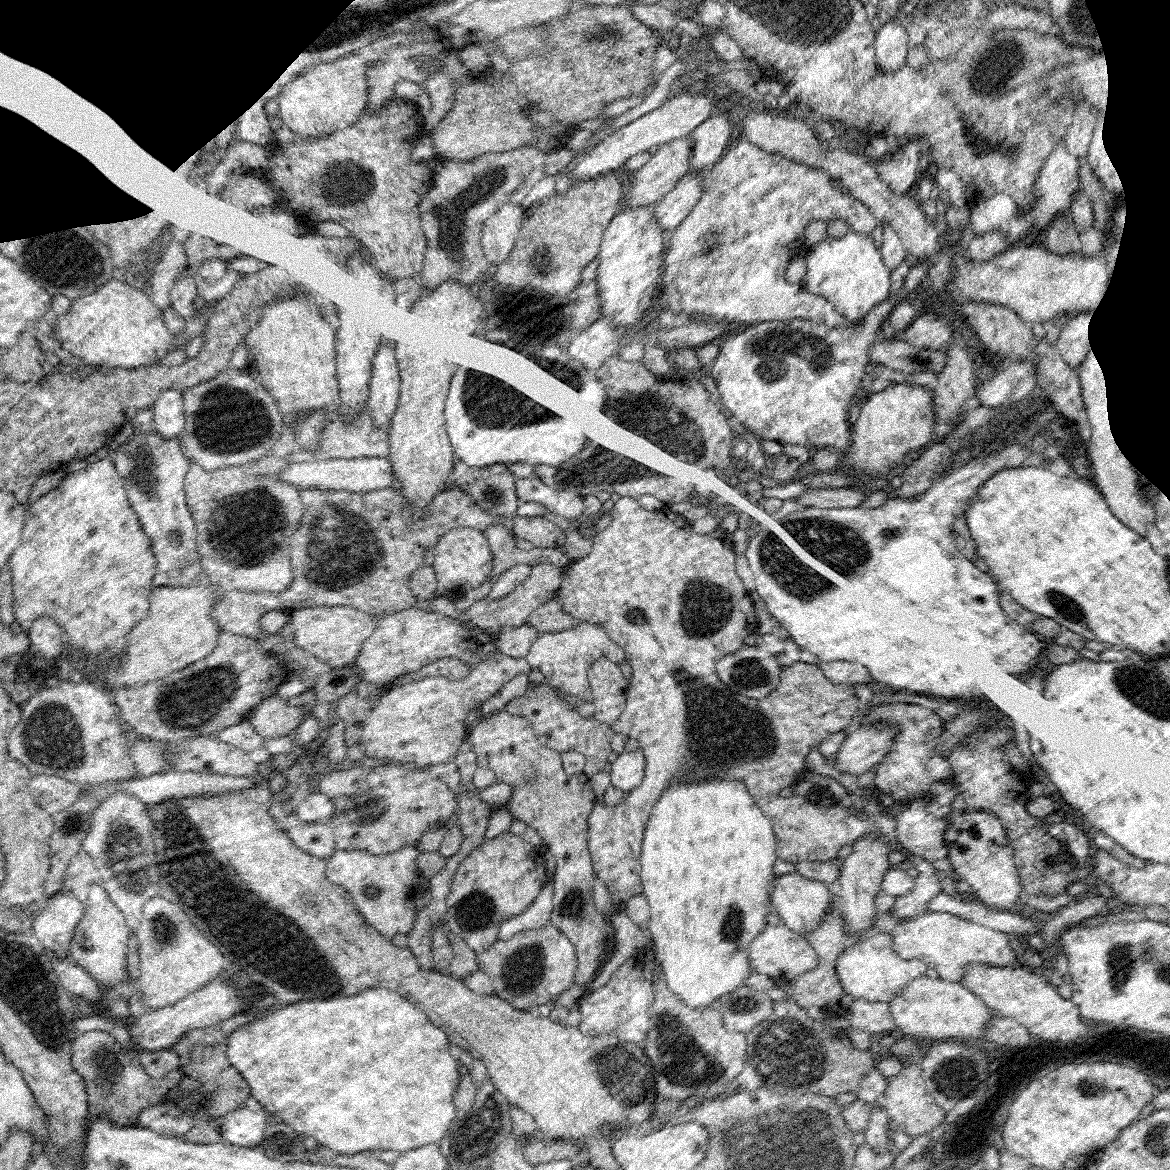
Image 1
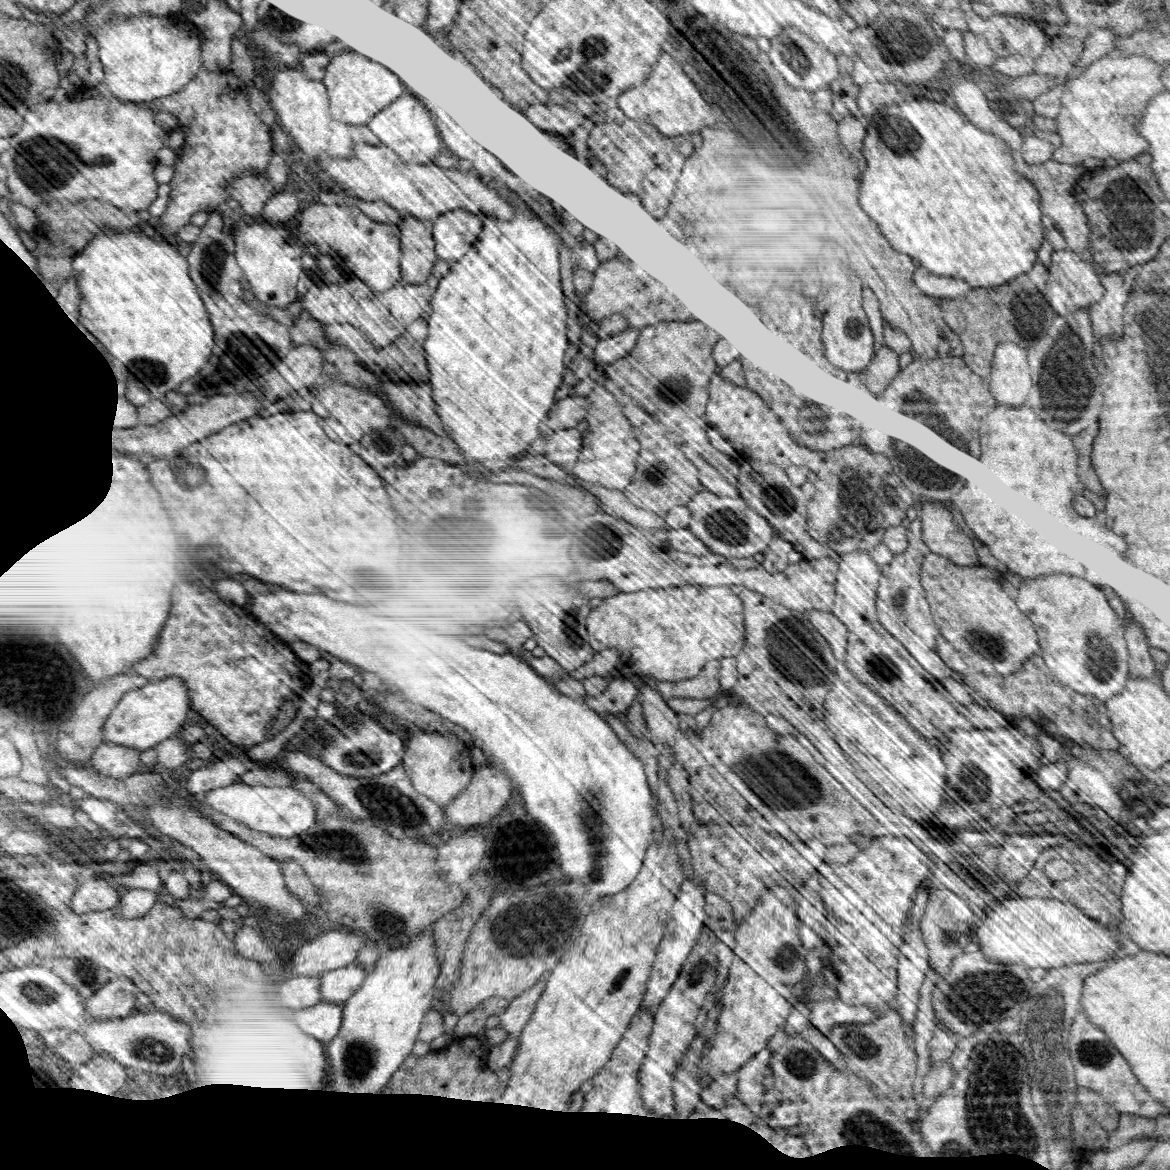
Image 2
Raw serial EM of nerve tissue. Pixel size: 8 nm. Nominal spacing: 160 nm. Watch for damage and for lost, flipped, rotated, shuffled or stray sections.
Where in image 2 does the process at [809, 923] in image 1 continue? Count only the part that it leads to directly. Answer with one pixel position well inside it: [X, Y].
[456, 235]

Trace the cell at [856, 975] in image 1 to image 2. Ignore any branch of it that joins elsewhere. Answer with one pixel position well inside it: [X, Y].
[406, 126]

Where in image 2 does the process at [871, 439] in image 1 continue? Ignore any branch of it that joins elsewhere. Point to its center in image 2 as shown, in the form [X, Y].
[148, 716]

